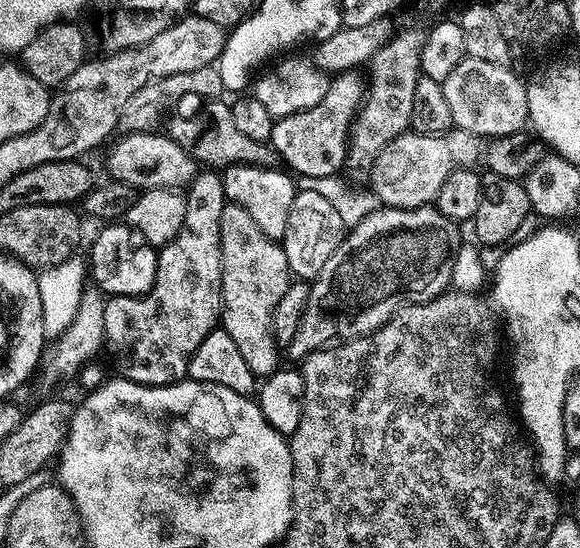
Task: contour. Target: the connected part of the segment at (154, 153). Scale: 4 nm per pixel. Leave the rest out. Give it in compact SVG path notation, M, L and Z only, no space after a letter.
M131 133L121 138L107 155L107 171L112 180L132 186L134 189L147 190L149 188L181 189L195 178L198 172L198 164L190 155L171 137L165 133Z

